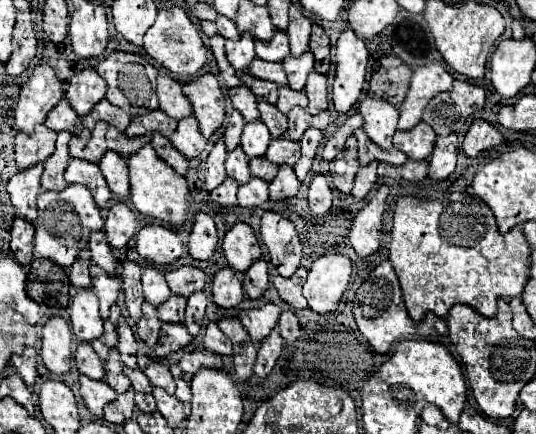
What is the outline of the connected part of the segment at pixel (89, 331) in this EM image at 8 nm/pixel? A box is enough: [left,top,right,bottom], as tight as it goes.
[70,288,104,342]

